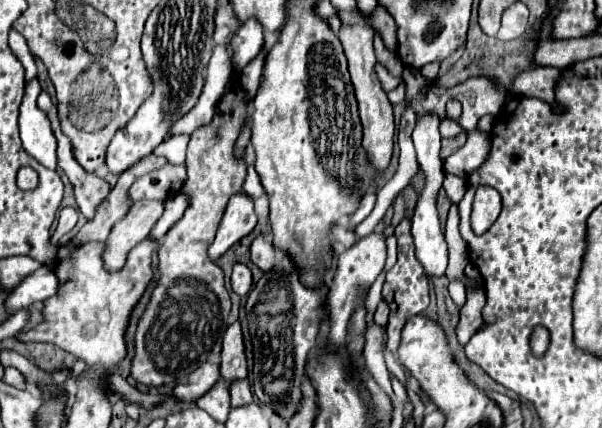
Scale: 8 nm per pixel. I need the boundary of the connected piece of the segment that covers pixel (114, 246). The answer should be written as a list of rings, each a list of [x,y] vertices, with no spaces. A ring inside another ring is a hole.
[[[135,202],[131,204],[127,216],[119,220],[109,238],[105,240],[105,250],[103,250],[103,266],[109,272],[117,272],[125,266],[127,254],[131,248],[135,248],[139,242],[143,242],[155,222],[163,214],[163,202]]]

